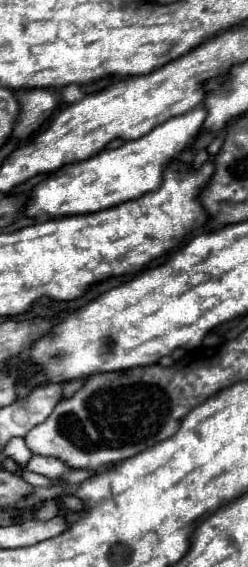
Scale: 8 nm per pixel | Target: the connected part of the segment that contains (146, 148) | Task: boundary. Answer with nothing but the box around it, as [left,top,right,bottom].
[24,105,208,217]

